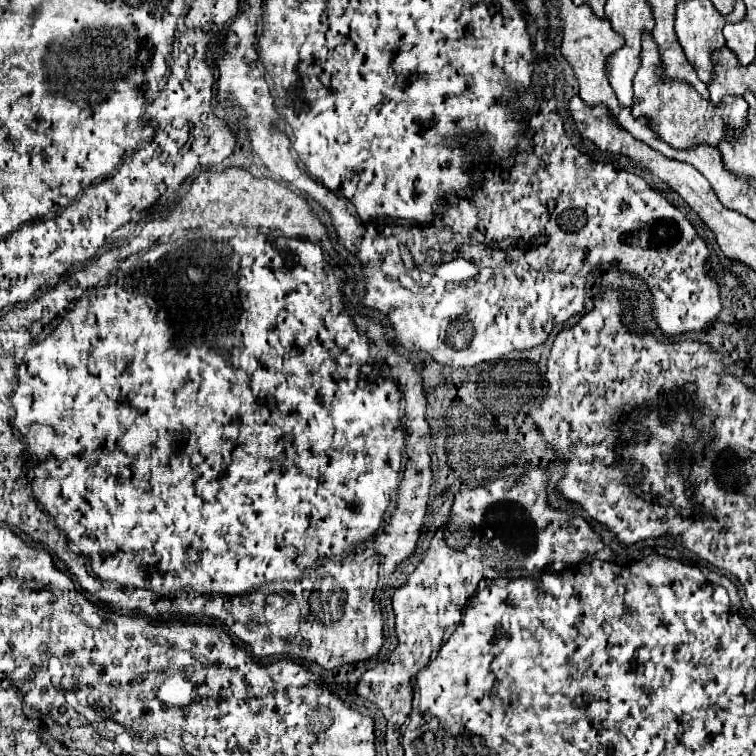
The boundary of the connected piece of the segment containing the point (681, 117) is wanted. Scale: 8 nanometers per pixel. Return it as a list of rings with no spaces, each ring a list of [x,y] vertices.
[[[650,34],[642,36],[642,66],[638,76],[644,80],[634,78],[634,106],[632,114],[636,118],[650,120],[650,130],[658,134],[666,144],[674,146],[676,150],[690,150],[690,146],[718,146],[722,138],[726,138],[726,128],[734,130],[734,136],[742,132],[746,126],[748,104],[744,98],[724,98],[720,106],[714,106],[710,100],[700,98],[686,82],[672,82],[662,76],[660,58],[656,56],[656,44]]]

